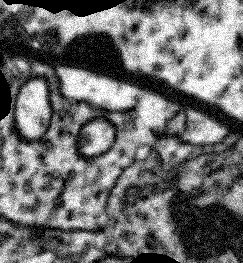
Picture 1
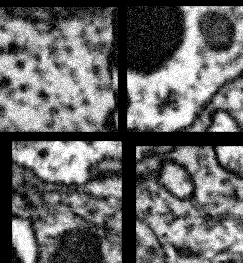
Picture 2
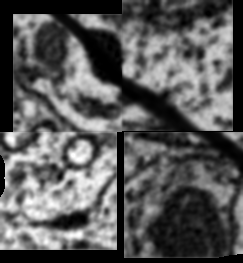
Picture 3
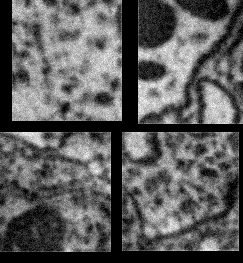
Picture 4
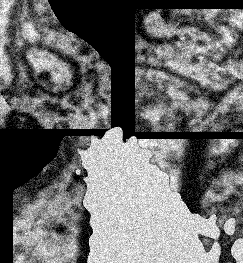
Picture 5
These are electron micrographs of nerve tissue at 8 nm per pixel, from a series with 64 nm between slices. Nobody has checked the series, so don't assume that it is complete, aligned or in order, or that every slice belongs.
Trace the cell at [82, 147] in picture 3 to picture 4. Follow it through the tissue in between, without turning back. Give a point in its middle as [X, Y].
[139, 144]

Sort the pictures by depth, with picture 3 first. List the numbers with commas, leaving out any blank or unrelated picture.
3, 2, 5, 1, 4

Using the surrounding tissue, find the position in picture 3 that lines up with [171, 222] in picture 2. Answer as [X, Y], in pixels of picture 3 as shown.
[94, 188]

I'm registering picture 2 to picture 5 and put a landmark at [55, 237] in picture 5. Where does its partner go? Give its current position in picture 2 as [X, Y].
[57, 54]

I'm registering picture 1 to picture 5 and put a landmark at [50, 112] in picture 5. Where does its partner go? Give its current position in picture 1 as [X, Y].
[51, 153]

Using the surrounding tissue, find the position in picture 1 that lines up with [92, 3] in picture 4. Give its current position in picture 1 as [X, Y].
[143, 43]

